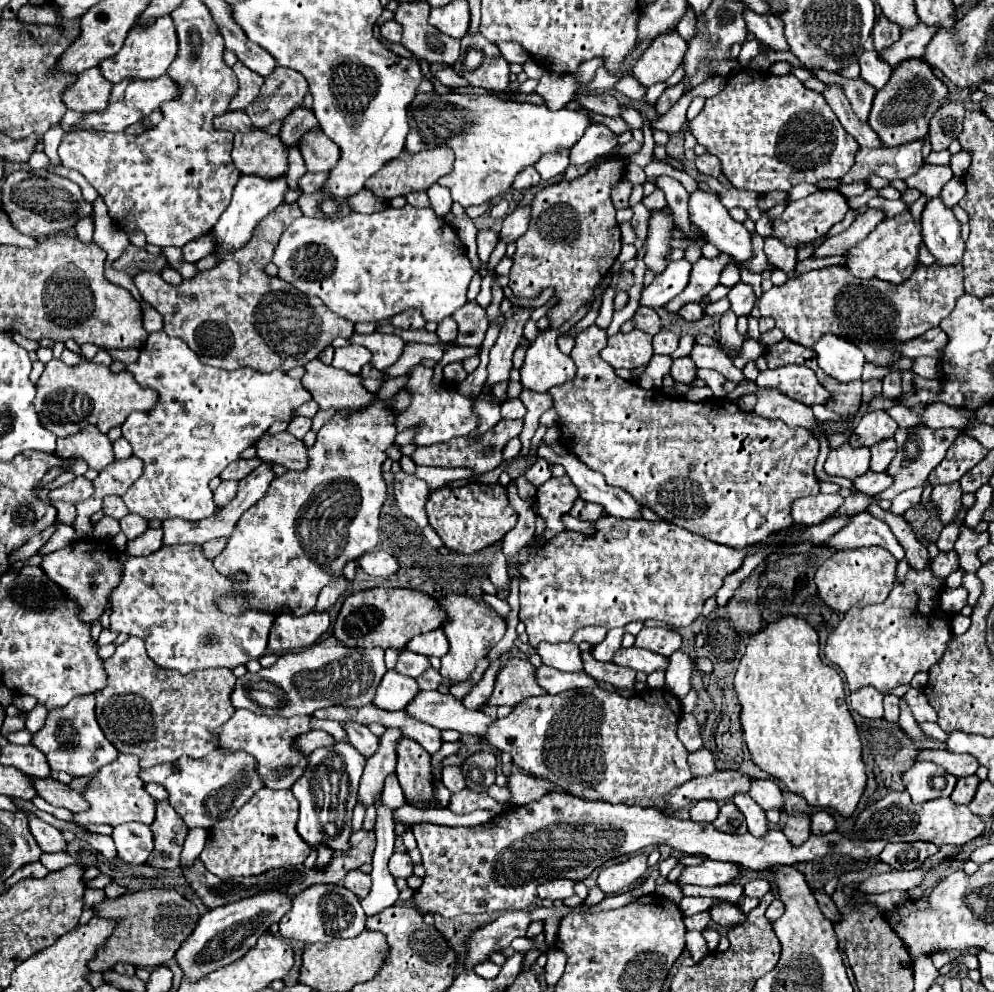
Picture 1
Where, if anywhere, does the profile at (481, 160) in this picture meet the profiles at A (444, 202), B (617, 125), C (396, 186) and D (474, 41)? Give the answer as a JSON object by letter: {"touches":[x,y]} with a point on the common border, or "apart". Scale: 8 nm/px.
{"A":{"touches":[447,188]},"B":{"touches":[588,116]},"C":{"touches":[434,146]},"D":{"touches":[504,99]}}

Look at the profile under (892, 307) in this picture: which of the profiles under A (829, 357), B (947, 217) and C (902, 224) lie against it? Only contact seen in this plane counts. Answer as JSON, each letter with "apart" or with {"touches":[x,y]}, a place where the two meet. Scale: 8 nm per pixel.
{"A":{"touches":[842,338]},"B":{"touches":[947,264]},"C":{"touches":[878,278]}}

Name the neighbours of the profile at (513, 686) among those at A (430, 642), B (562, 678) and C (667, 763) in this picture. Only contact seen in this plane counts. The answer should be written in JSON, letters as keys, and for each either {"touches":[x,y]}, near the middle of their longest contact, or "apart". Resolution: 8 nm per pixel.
{"A":"apart","B":{"touches":[537,681]},"C":{"touches":[527,697]}}

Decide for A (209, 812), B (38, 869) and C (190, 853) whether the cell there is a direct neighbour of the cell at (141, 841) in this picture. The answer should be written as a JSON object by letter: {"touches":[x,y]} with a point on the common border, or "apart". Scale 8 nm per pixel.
{"A":"apart","B":"apart","C":"apart"}

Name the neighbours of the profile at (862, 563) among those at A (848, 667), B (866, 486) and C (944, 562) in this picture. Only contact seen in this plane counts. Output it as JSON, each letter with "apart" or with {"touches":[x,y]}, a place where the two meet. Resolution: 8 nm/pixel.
{"A":{"touches":[871,604]},"B":"apart","C":"apart"}

